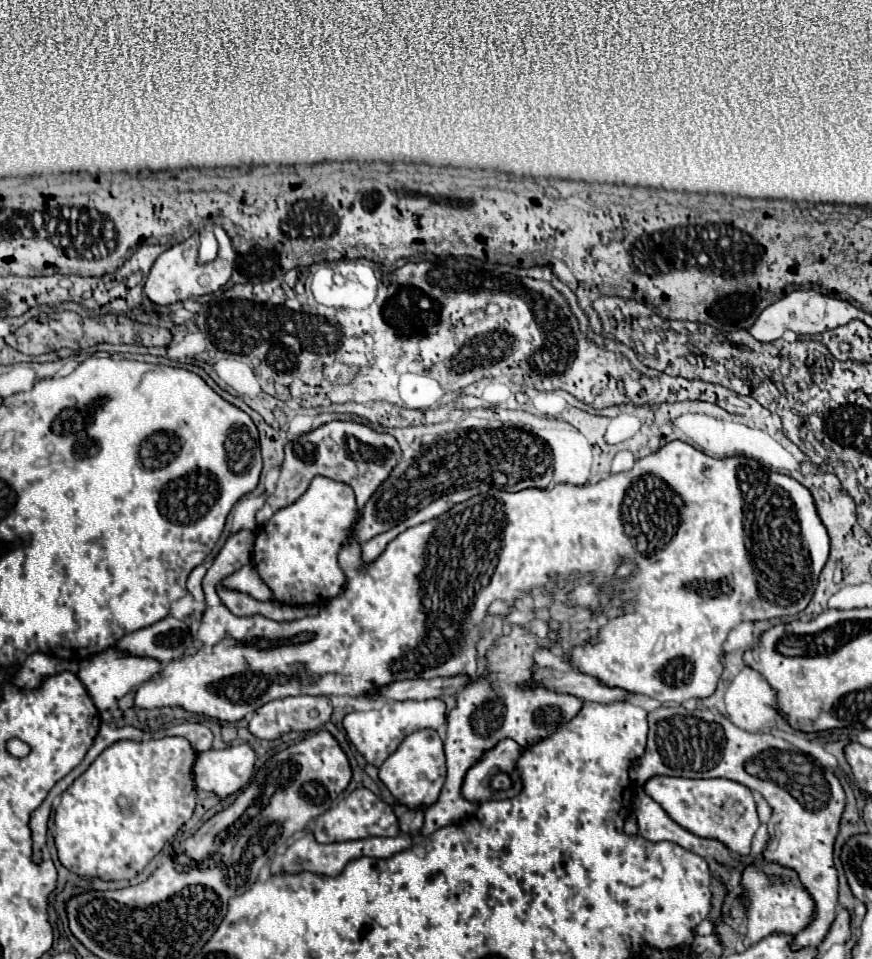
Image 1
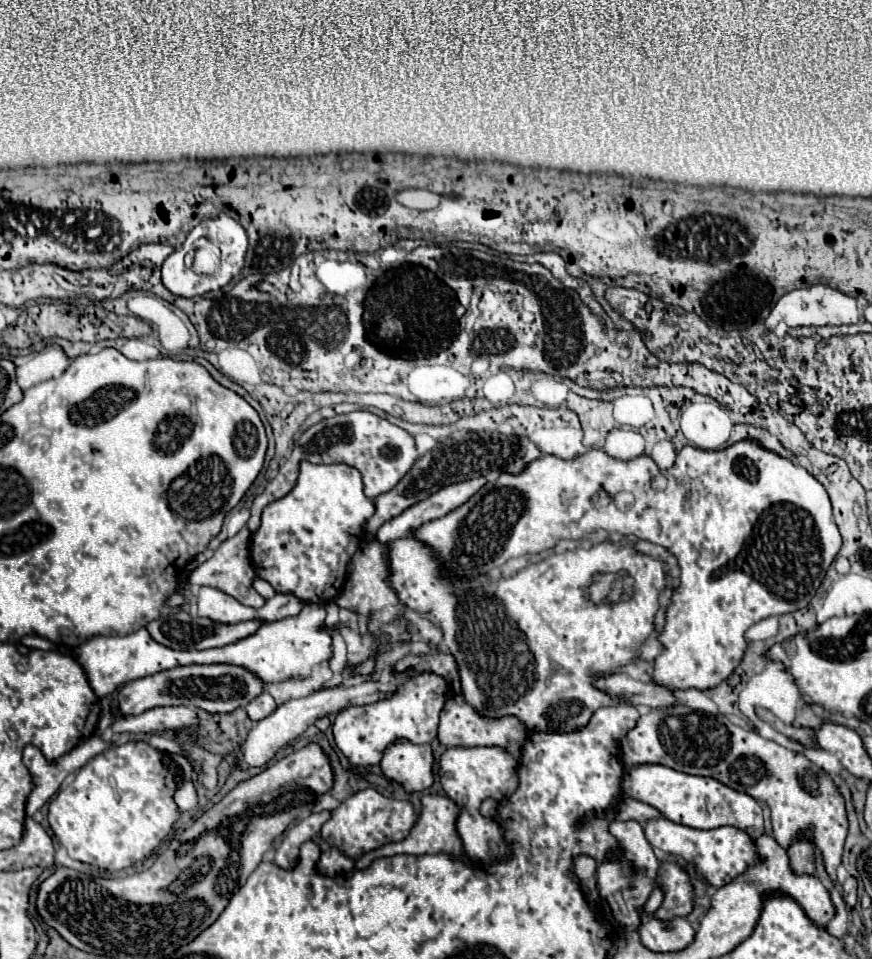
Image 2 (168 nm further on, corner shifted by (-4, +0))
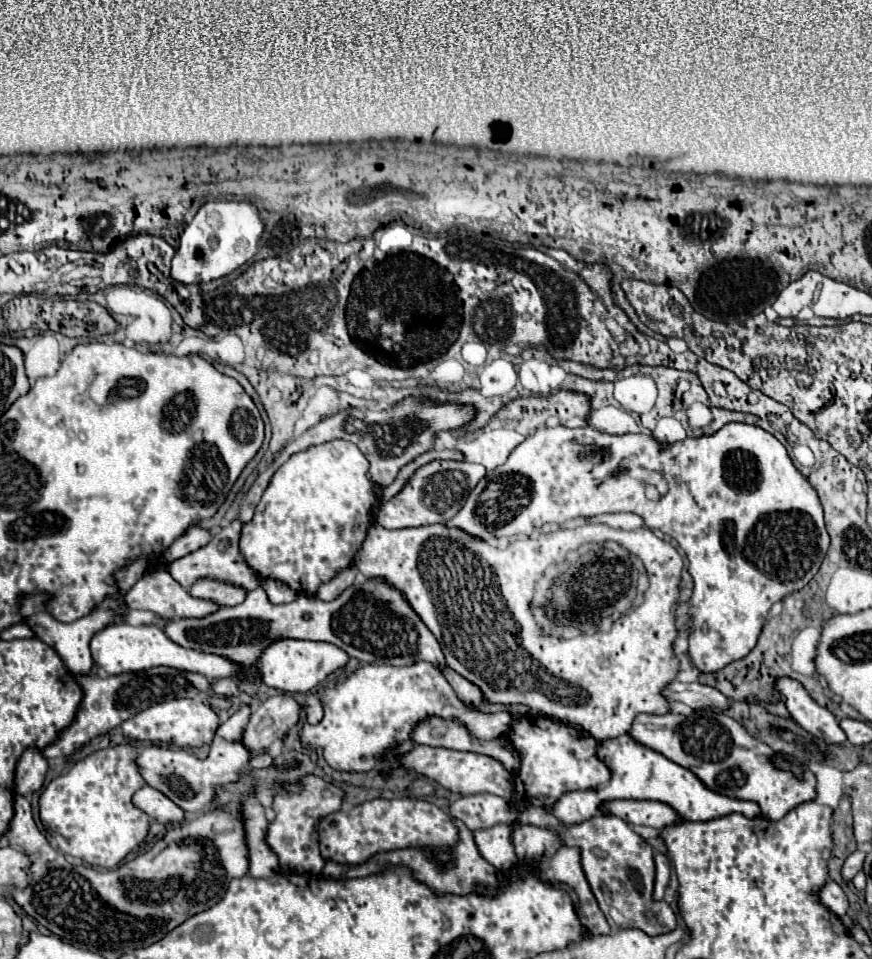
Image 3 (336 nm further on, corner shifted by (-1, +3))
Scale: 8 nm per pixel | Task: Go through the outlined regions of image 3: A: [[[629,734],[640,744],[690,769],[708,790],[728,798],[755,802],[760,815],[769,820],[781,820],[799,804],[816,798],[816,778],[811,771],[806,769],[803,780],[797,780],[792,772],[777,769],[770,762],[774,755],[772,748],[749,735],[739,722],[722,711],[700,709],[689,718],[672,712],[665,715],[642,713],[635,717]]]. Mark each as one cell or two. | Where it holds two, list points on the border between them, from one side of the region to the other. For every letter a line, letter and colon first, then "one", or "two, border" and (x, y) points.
A: one

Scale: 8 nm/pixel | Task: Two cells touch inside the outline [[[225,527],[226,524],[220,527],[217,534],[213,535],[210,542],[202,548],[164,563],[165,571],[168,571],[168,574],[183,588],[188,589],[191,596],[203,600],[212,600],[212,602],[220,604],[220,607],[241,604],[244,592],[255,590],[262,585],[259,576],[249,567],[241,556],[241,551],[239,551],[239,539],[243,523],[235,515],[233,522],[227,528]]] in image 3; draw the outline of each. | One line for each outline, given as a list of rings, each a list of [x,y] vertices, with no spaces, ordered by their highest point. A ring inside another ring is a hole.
[[[235,515],[233,516],[233,522],[227,528],[225,527],[226,524],[220,527],[217,534],[213,535],[210,542],[202,546],[202,548],[198,548],[181,558],[164,563],[165,571],[168,571],[168,574],[186,589],[190,589],[198,578],[213,578],[214,580],[227,582],[230,585],[241,586],[243,592],[260,587],[262,581],[245,562],[243,556],[241,556],[241,551],[239,551],[239,539],[243,523]]]
[[[198,578],[188,592],[195,598],[212,600],[212,602],[220,604],[220,607],[241,604],[244,594],[241,586],[230,585],[213,578]]]

